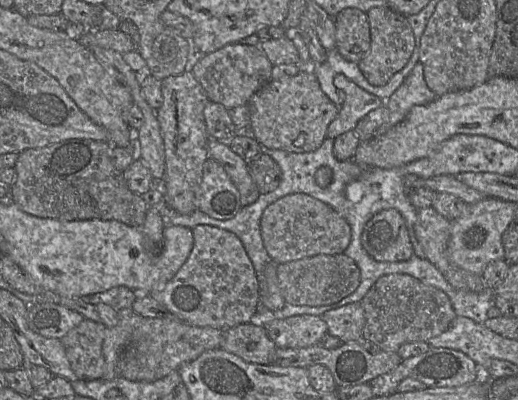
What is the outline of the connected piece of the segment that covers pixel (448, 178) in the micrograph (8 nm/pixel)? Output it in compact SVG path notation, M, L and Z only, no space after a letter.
M448 174L432 177L408 175L405 177L405 185L407 188L427 187L434 192L447 192L457 196L468 205L484 198L480 192L467 186L456 176Z

